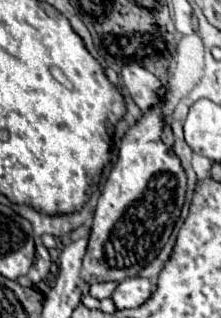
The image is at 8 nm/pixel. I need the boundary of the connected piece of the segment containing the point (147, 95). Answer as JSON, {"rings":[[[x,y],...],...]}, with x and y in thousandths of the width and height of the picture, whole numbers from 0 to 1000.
{"rings":[[[584,198],[557,211],[548,242],[557,242],[557,261],[566,261],[584,299],[602,305],[611,330],[638,349],[665,349],[710,318],[701,280],[710,280],[710,267],[729,267],[729,255],[692,230],[674,230],[656,211],[638,211],[620,198]]]}

